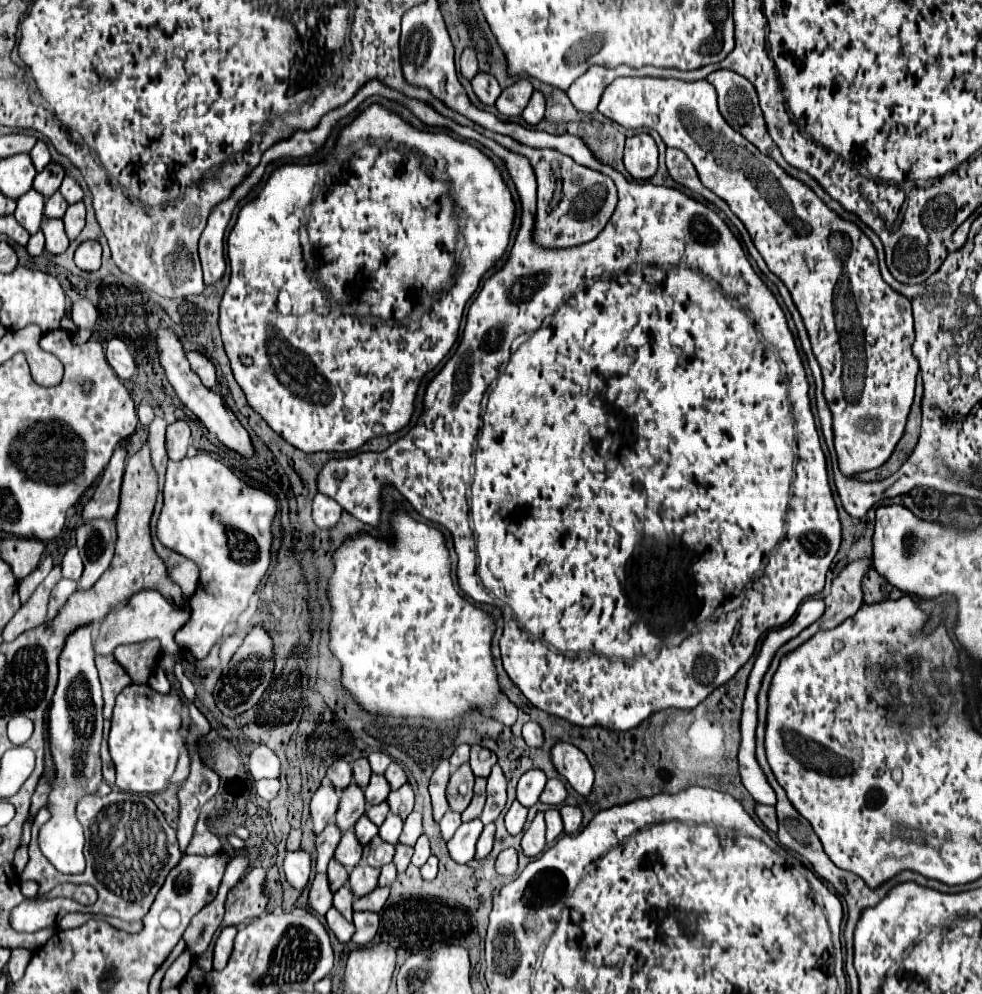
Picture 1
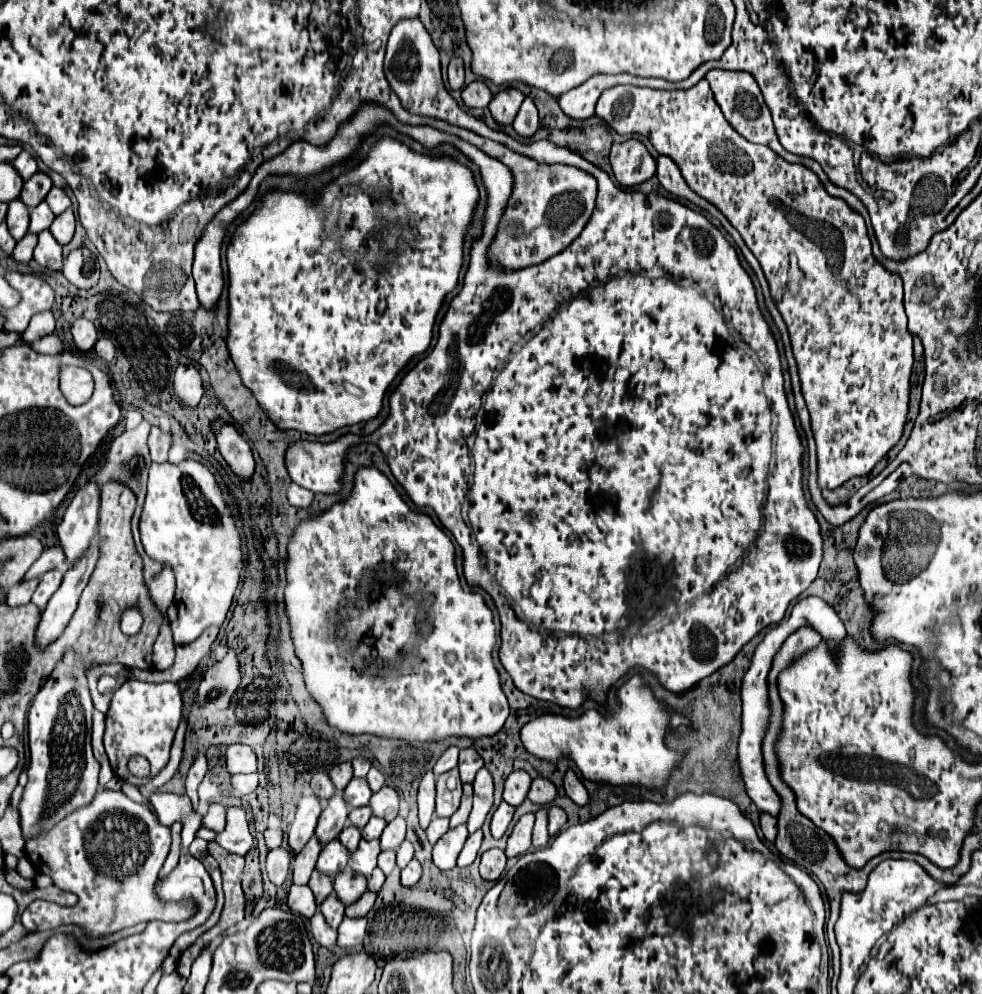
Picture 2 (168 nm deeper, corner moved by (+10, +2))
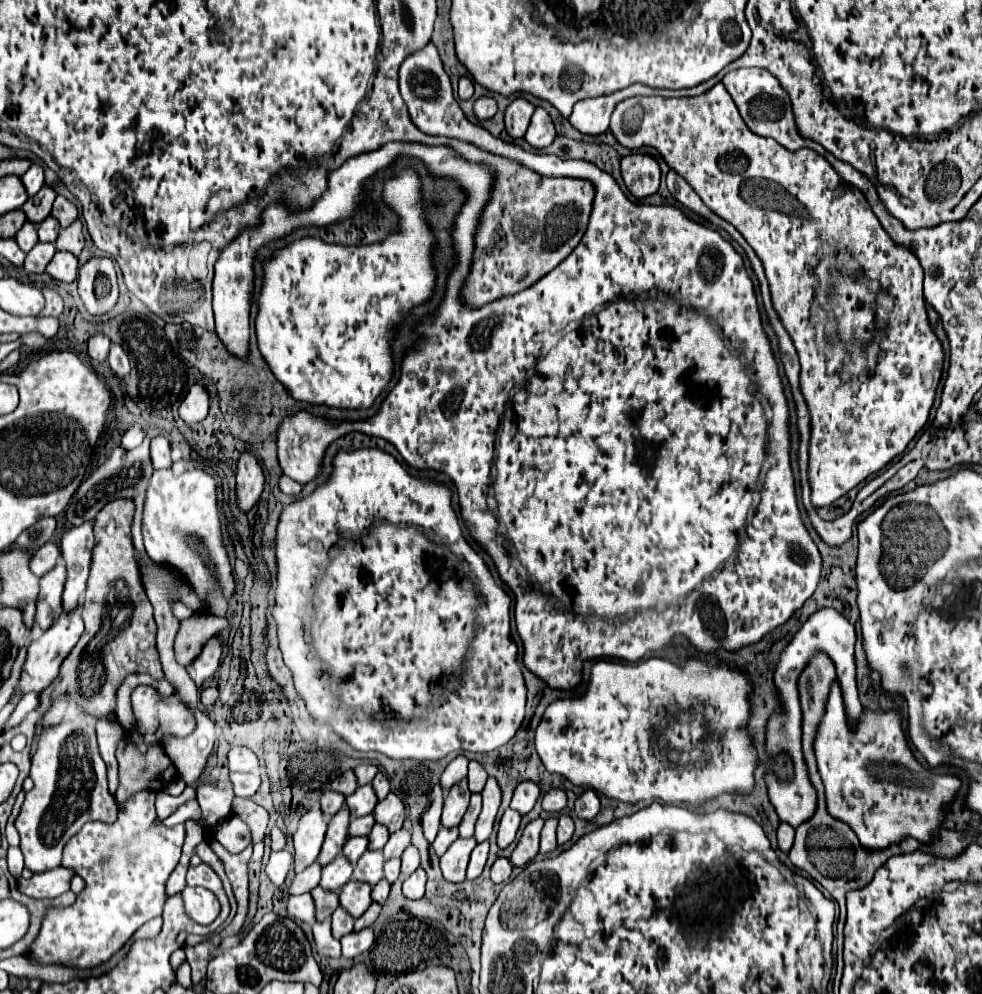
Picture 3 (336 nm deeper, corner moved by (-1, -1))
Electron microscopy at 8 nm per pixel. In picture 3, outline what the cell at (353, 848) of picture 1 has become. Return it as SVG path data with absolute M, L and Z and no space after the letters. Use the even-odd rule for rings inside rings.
M339 854L333 862L329 862L327 866L323 866L321 886L323 886L325 890L339 892L341 886L351 880L351 874L353 874L353 864L347 862L347 858L343 858L343 856Z

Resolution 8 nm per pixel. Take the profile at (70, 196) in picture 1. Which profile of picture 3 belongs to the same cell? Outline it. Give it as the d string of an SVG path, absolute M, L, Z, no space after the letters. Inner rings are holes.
M57 196L51 214L59 220L61 228L65 228L65 226L69 226L73 220L77 220L77 214L79 214L79 212L77 212L77 206L75 206L73 202L69 202L65 196Z

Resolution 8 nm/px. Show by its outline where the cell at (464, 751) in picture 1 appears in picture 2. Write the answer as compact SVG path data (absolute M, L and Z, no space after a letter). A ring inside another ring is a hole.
M448 747L446 753L436 761L436 765L434 765L434 775L438 777L438 775L454 769L456 765L458 765L458 749L456 749L456 747Z

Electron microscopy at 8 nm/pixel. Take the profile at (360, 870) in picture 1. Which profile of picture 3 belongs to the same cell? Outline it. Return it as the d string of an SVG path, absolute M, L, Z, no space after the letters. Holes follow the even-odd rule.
M351 880L347 882L341 892L341 906L353 916L359 918L369 906L371 906L371 886L367 886L367 882L359 882L359 880Z

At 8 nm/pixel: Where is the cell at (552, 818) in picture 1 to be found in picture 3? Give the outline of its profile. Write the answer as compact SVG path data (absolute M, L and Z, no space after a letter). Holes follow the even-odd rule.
M551 816L545 820L545 826L541 830L541 852L549 854L557 848L557 840L555 840L555 828L557 828L557 818Z

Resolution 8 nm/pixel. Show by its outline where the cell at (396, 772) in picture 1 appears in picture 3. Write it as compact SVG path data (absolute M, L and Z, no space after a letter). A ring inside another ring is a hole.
M377 772L375 780L373 780L371 784L373 784L375 794L377 794L377 798L379 798L379 800L383 800L383 796L387 796L387 794L389 794L389 780L387 780L387 776L385 776L383 772Z

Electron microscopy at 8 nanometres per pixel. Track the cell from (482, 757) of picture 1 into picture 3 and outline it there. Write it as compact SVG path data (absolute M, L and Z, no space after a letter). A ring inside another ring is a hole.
M471 760L469 762L469 776L467 778L469 778L469 790L471 792L481 792L485 782L487 782L487 772L485 772L485 768L479 762Z

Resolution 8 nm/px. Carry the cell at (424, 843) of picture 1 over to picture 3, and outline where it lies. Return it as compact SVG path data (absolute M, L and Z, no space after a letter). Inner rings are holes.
M409 846L409 848L403 852L403 856L401 856L401 872L403 872L405 876L409 876L409 874L413 874L413 872L419 868L419 864L421 864L419 850L415 850L415 846Z

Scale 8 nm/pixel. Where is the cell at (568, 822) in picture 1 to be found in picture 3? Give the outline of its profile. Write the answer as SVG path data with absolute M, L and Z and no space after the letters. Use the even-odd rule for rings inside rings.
M561 814L559 826L557 826L557 842L565 844L571 840L571 836L573 836L573 820L569 814Z

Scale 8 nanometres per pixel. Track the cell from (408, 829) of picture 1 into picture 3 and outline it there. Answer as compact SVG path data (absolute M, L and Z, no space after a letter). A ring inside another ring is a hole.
M401 828L401 830L393 832L393 834L391 834L391 838L389 838L389 842L387 842L387 844L385 844L385 848L383 848L385 860L401 856L401 854L403 854L403 850L405 850L409 844L411 844L411 832L409 832L409 830Z

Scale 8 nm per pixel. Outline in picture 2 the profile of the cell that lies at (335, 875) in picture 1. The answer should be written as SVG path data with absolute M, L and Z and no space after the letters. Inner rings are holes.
M314 871L310 881L308 881L308 887L312 889L312 893L316 897L316 903L320 905L332 893L332 879L328 875L320 875L318 871Z

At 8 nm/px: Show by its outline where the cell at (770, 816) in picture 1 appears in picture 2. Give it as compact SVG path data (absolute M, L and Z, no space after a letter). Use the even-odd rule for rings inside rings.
M762 813L760 815L760 829L762 829L762 833L764 833L764 837L768 839L768 841L774 841L776 839L776 817L772 817L772 815L768 815L768 813Z

